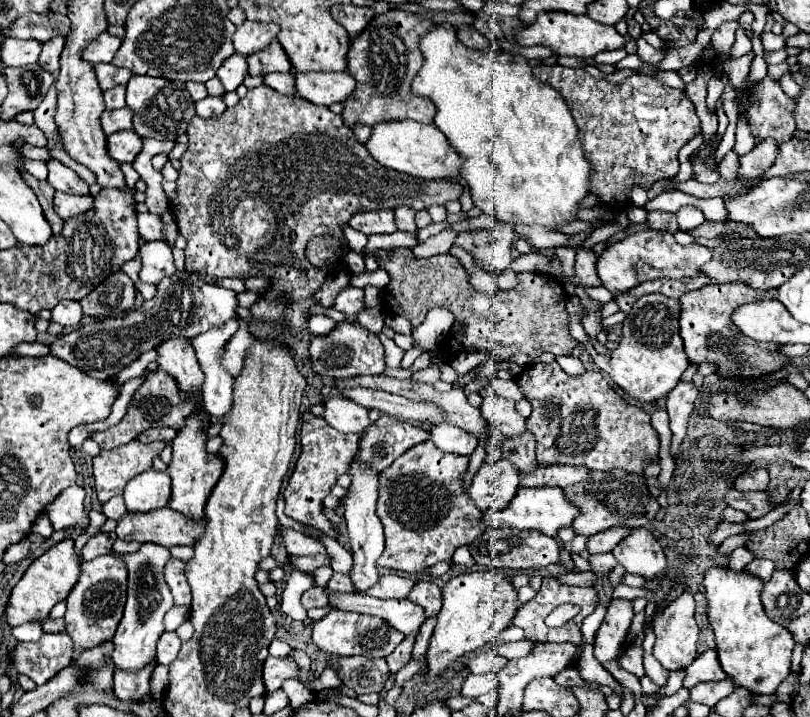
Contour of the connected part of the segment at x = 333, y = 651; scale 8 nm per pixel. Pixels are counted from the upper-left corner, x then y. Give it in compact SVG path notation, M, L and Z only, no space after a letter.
M333 609L329 615L325 615L321 621L313 623L313 643L329 653L329 655L365 655L365 657L387 657L393 653L393 649L403 641L405 635L389 627L379 617L371 615L359 615L359 613L347 613L341 609Z

